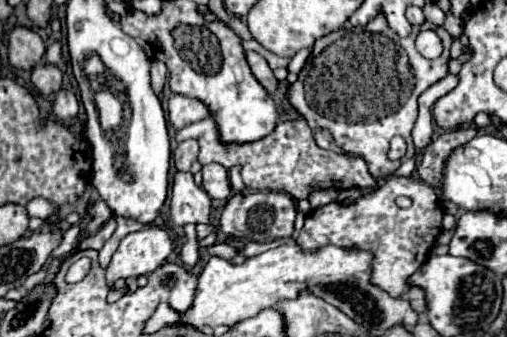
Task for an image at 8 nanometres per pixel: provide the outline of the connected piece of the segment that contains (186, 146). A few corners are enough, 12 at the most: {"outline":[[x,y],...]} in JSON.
{"outline":[[185,140],[173,152],[175,168],[189,172],[197,160],[199,144]]}

